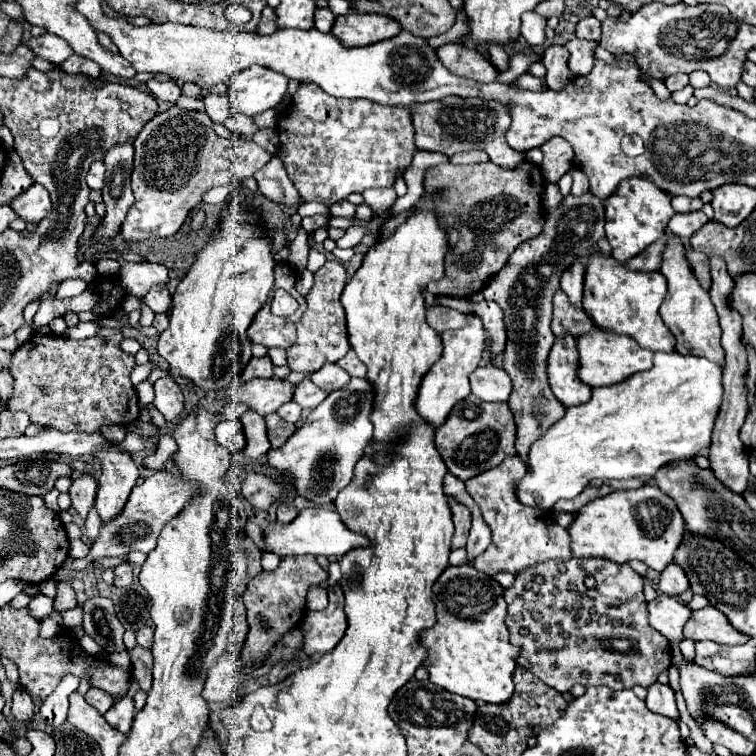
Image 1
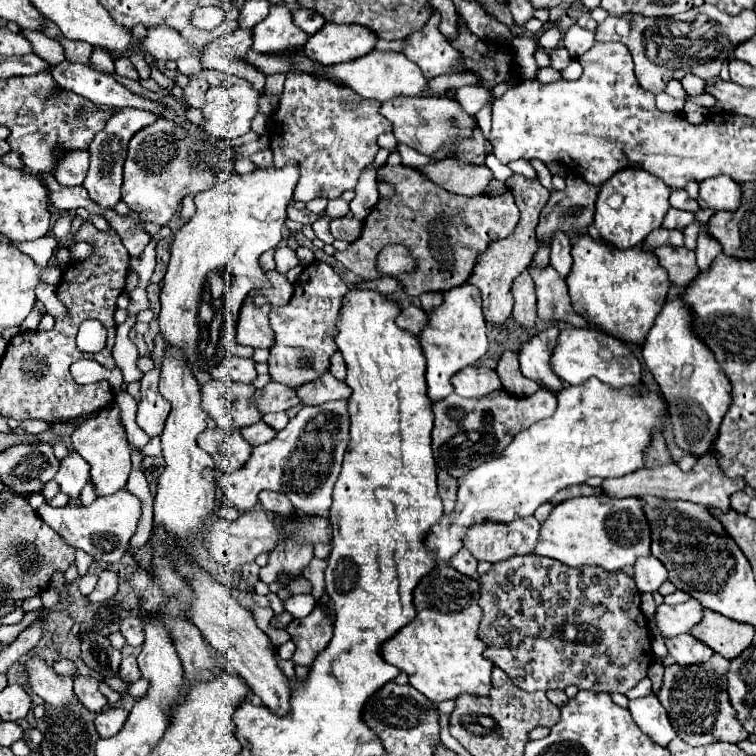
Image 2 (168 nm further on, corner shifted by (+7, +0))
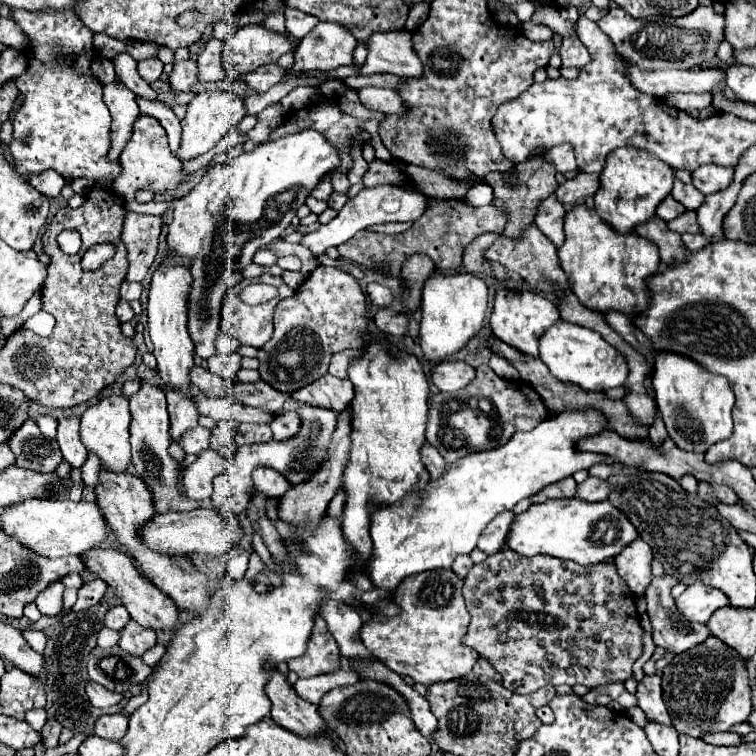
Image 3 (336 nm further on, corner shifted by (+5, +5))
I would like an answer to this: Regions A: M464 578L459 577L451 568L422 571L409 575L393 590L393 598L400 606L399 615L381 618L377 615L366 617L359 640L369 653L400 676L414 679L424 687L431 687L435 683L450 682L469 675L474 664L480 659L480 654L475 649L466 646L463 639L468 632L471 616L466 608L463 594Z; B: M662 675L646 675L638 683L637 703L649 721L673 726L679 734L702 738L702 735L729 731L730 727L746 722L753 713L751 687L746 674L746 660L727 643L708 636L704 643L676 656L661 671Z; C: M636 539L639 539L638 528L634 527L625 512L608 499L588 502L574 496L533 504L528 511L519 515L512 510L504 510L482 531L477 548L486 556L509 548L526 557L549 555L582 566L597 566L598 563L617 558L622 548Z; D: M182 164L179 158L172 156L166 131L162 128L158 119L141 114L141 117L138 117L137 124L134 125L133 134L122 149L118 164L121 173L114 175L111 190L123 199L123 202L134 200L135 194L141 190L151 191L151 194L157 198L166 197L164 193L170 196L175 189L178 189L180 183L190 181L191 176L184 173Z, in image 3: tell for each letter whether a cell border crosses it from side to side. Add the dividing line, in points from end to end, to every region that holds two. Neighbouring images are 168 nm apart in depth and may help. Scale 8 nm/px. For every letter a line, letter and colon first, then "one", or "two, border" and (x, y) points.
A: one
B: two, border (661, 675), (662, 700), (673, 725)
C: two, border (517, 515), (506, 540), (507, 547)
D: one

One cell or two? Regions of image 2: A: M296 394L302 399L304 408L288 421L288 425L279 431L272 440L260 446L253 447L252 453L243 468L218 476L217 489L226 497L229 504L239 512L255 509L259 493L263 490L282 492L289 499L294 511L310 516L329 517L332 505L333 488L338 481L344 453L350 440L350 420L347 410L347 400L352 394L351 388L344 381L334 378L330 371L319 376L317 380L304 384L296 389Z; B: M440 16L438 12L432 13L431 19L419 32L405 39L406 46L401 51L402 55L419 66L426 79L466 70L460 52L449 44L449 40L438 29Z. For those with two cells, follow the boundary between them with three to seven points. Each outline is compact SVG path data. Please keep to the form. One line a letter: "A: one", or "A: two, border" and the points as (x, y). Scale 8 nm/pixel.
A: two, border (346, 401), (336, 399), (304, 406)
B: one

